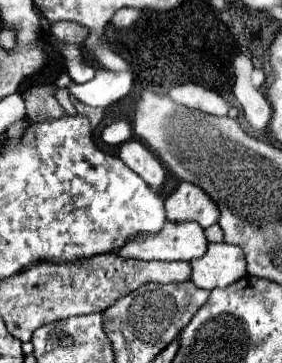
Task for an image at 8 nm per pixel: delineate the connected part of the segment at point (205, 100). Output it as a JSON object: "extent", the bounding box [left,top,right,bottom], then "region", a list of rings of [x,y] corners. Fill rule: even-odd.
{"extent":[168,83,230,115],"region":[[[200,83],[176,85],[168,91],[168,95],[180,105],[204,111],[208,115],[226,115],[230,109],[230,105],[224,101],[224,97],[220,93],[216,93],[214,89],[204,87]]]}

